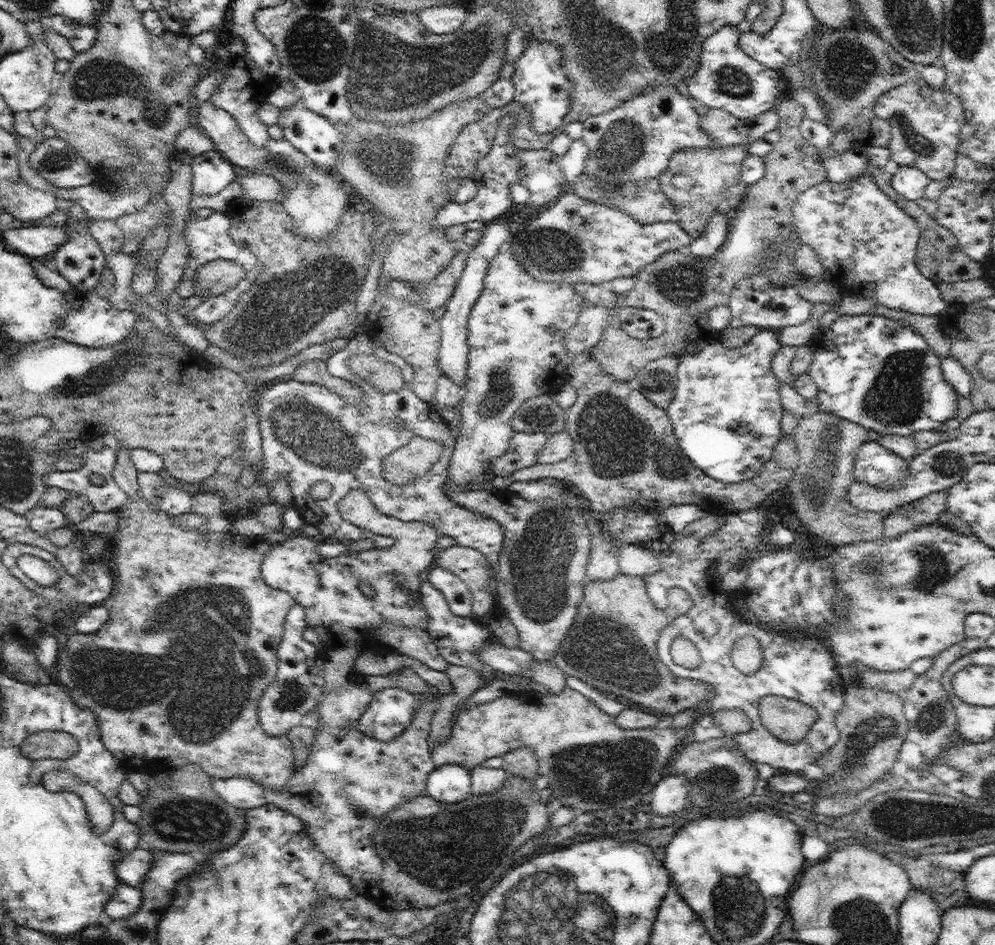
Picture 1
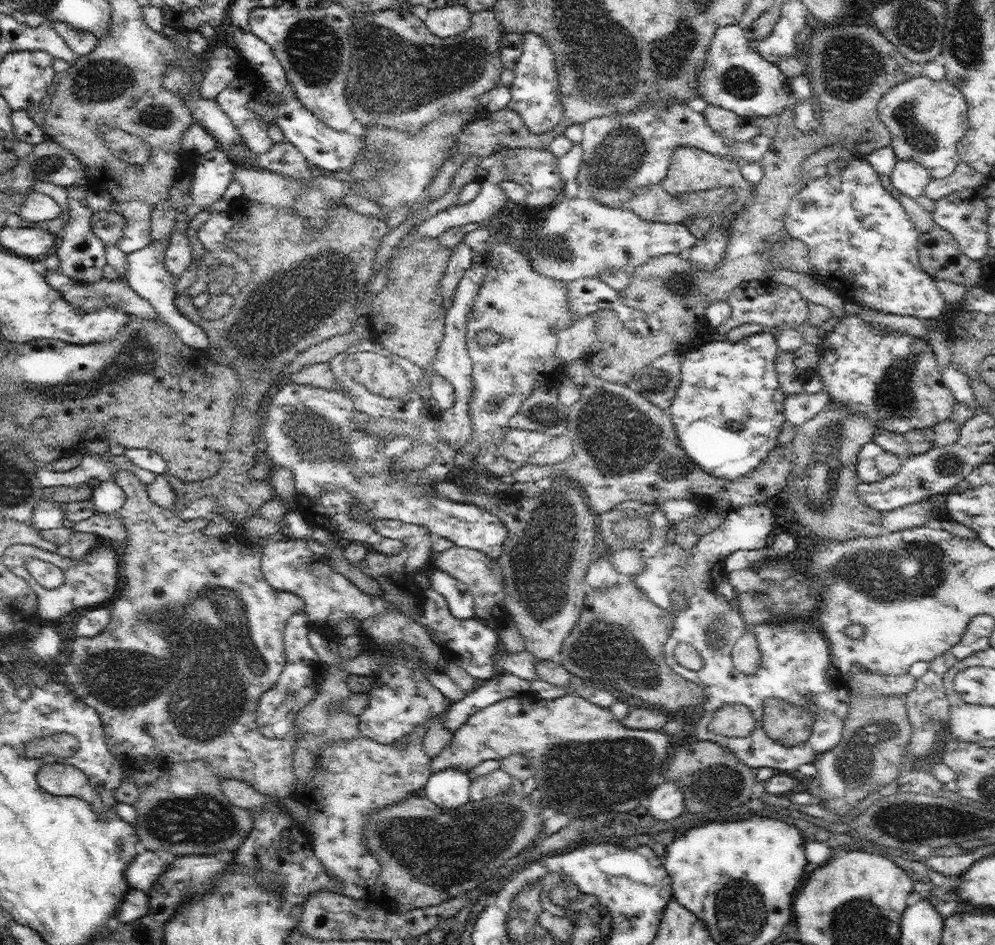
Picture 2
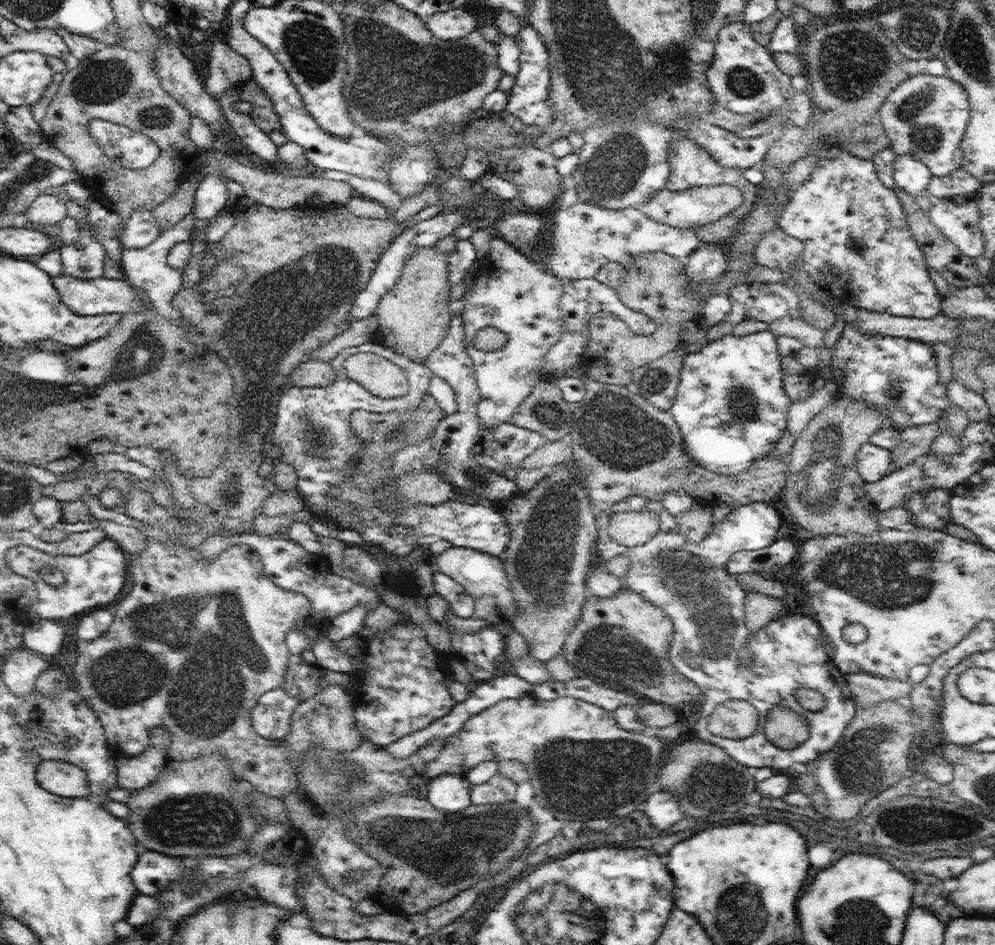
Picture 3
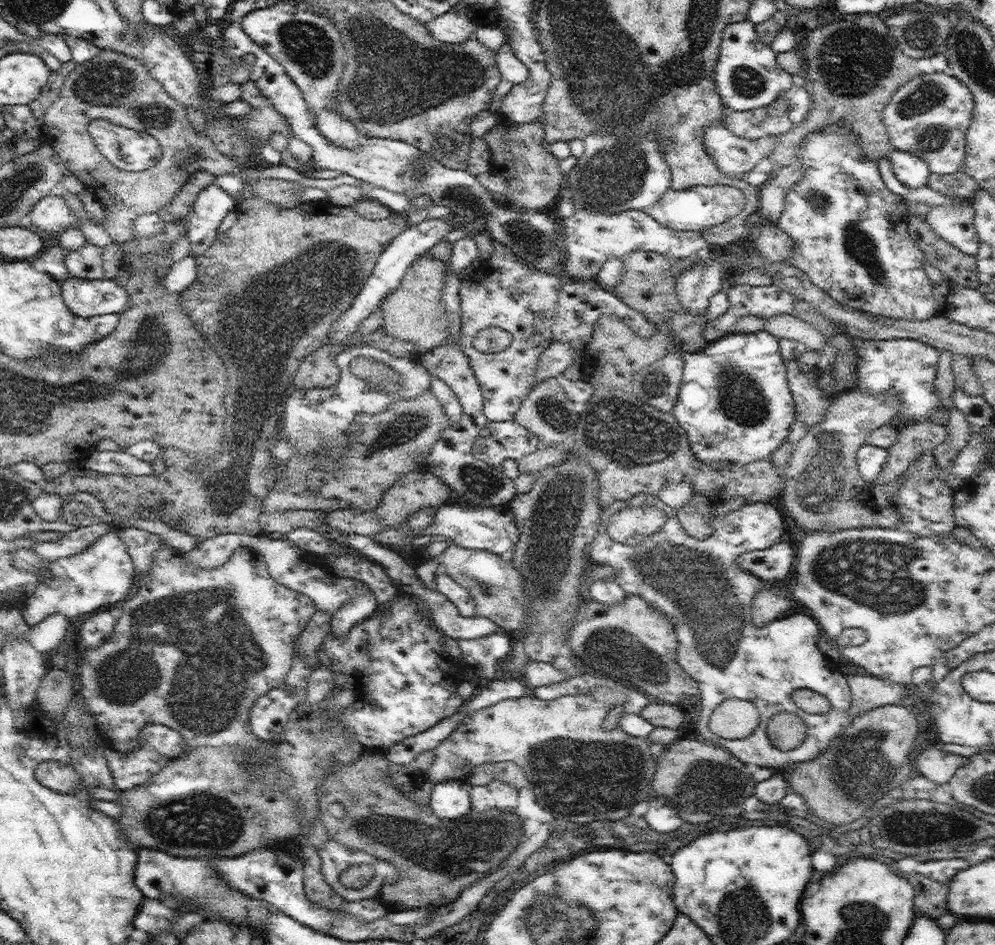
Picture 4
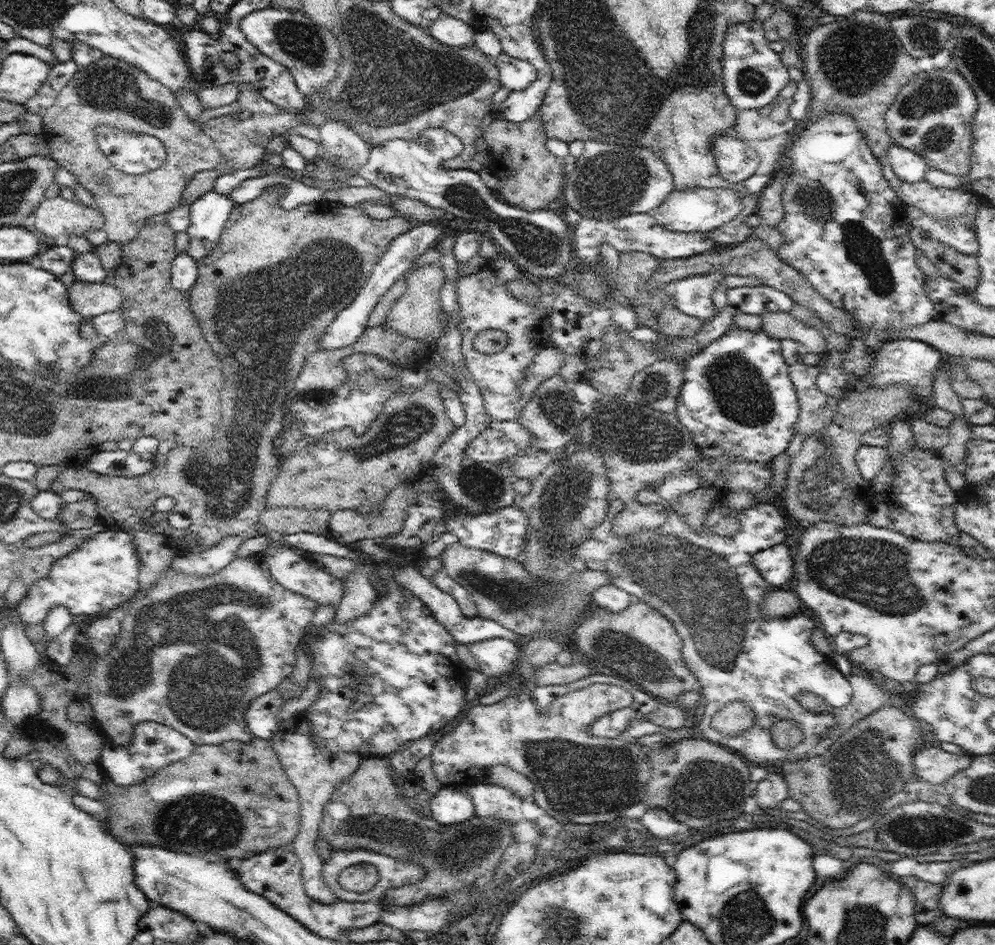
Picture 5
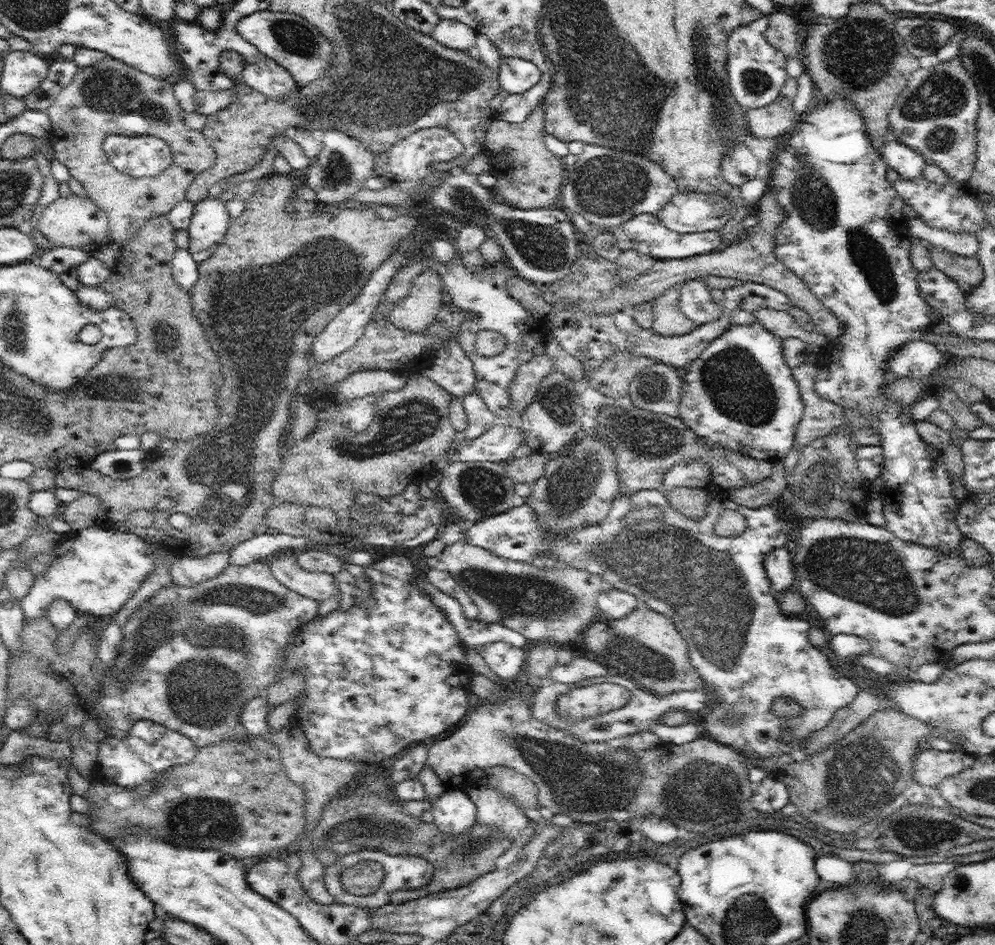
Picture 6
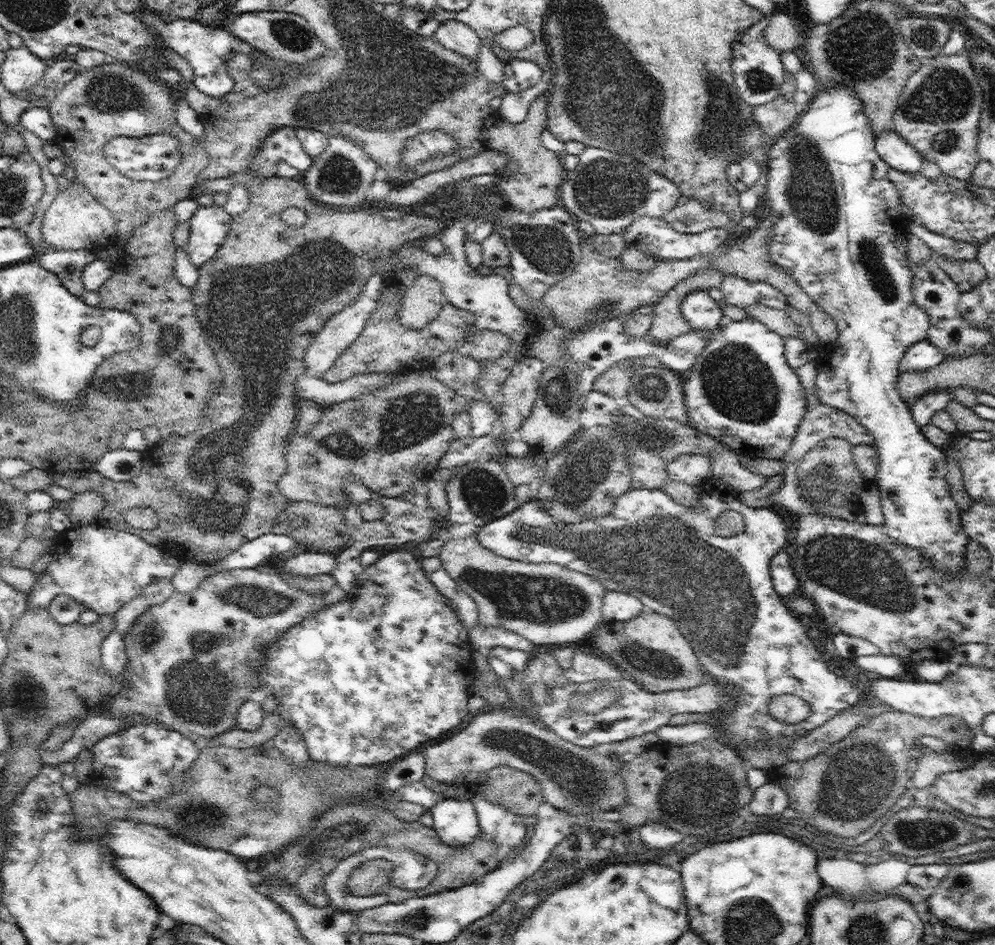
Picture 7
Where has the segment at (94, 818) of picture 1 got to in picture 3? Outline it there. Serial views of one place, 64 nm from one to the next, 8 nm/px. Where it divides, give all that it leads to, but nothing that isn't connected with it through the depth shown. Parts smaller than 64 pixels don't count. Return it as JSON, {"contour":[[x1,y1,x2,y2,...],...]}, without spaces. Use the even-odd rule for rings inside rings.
{"contour":[[56,760,38,764,35,778,47,792,62,797,90,797,86,773,70,763]]}

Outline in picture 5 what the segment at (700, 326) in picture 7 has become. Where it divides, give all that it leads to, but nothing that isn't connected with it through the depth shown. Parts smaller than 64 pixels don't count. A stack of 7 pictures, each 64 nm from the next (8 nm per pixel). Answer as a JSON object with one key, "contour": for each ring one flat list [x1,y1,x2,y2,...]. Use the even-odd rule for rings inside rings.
{"contour":[[715,272,701,276,688,276,674,282,671,291,675,296,678,312,696,317,700,321,710,321,718,313,711,304,711,299,713,291,719,288,721,278,722,276]]}

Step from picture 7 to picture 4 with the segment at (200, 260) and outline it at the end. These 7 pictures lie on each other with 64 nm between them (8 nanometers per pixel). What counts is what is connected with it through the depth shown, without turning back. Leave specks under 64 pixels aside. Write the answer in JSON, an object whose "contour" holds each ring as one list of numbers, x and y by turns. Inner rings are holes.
{"contour":[[212,183,200,193,194,202,192,212,186,216,187,238,191,242,192,256,201,256,218,238,216,231,222,219,237,206,238,200,232,198,220,186]]}

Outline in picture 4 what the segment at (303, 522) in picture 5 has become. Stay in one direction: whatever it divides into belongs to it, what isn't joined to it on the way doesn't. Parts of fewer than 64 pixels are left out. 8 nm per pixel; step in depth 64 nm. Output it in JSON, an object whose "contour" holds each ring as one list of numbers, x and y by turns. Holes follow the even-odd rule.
{"contour":[[294,510,284,512,262,512,258,523,263,534,293,532,296,528,308,528,317,532,317,528,326,525,327,513,324,511]]}

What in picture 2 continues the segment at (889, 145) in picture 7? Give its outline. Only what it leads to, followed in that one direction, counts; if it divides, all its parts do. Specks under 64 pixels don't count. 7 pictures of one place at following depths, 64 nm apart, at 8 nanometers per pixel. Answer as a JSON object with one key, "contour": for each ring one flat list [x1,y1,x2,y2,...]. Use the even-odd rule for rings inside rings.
{"contour":[[897,160,894,170,890,173,891,183,904,196,918,198,925,192,925,186,931,181,931,174,914,160]]}

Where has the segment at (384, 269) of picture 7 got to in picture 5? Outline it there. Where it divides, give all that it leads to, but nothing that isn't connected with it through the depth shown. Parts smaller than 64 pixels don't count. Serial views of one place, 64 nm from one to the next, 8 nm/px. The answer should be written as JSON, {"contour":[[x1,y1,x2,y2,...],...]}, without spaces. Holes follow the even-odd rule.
{"contour":[[504,260,502,274,492,270,492,274,476,274,460,277,457,274,458,305,461,322,458,330,461,334,461,351,466,360,466,367,483,396,486,412,496,421,514,421,521,413,524,402,520,399,519,384,525,378,528,364,536,358,540,349,550,347,550,314,555,302,554,292,559,283,554,278,537,278,523,272,514,260],[522,278,538,287,540,297,534,304,518,300,508,290,508,282],[486,329,500,329,508,335,505,350,489,354,478,352,473,346,474,337]]}

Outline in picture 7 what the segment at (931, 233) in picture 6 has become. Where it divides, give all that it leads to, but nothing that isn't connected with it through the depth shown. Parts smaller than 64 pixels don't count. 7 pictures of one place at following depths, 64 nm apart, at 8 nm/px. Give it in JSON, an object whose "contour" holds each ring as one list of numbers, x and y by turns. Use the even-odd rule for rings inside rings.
{"contour":[[908,219,909,234,920,238,933,251,943,258,956,261,977,258,977,246,968,241,958,241,940,233,934,233,928,228]]}

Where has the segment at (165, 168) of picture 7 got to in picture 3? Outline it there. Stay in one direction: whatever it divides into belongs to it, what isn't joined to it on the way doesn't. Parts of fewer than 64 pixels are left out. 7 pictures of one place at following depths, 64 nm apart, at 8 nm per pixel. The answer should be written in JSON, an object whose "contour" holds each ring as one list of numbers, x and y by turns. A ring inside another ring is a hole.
{"contour":[[108,120,90,122,92,139,110,159,132,170,144,170,159,157,160,148,150,136]]}

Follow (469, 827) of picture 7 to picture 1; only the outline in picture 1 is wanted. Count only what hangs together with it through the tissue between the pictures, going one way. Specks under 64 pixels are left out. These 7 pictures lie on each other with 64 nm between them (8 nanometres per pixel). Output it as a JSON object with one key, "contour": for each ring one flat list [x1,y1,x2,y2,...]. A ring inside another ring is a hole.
{"contour":[[444,764,428,775,426,794,439,803,460,802,470,793,469,770,460,764]]}

